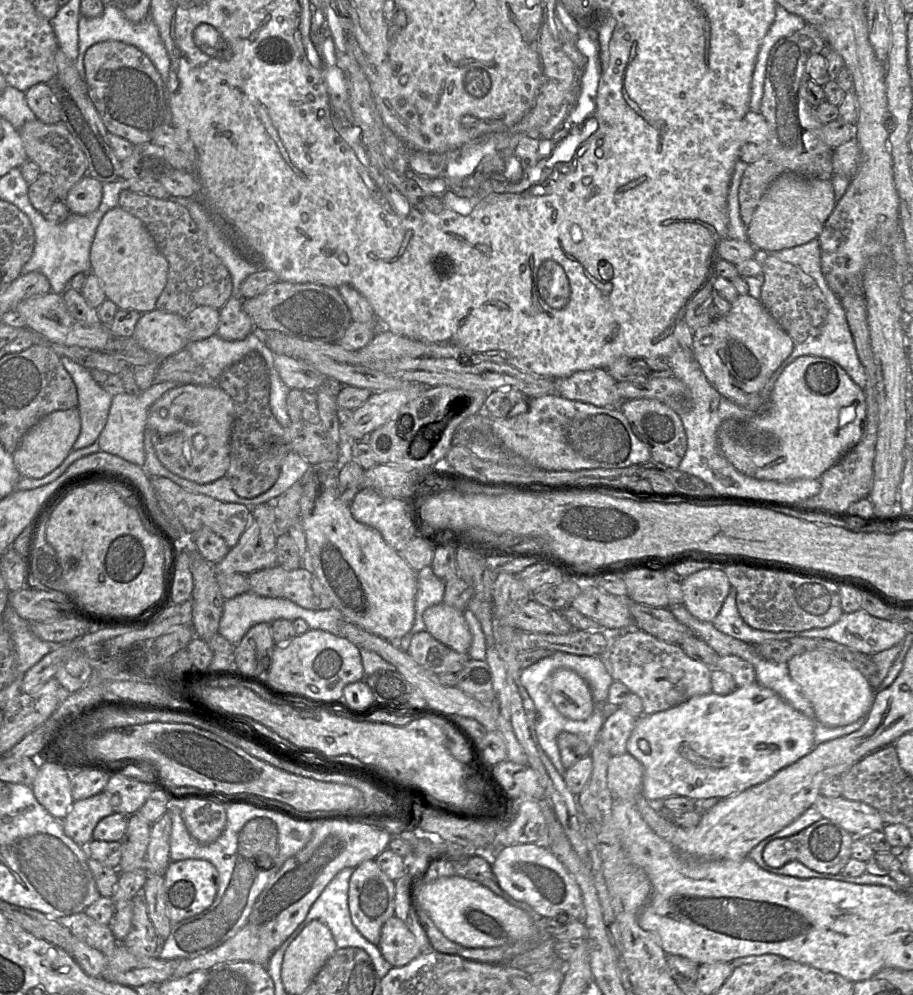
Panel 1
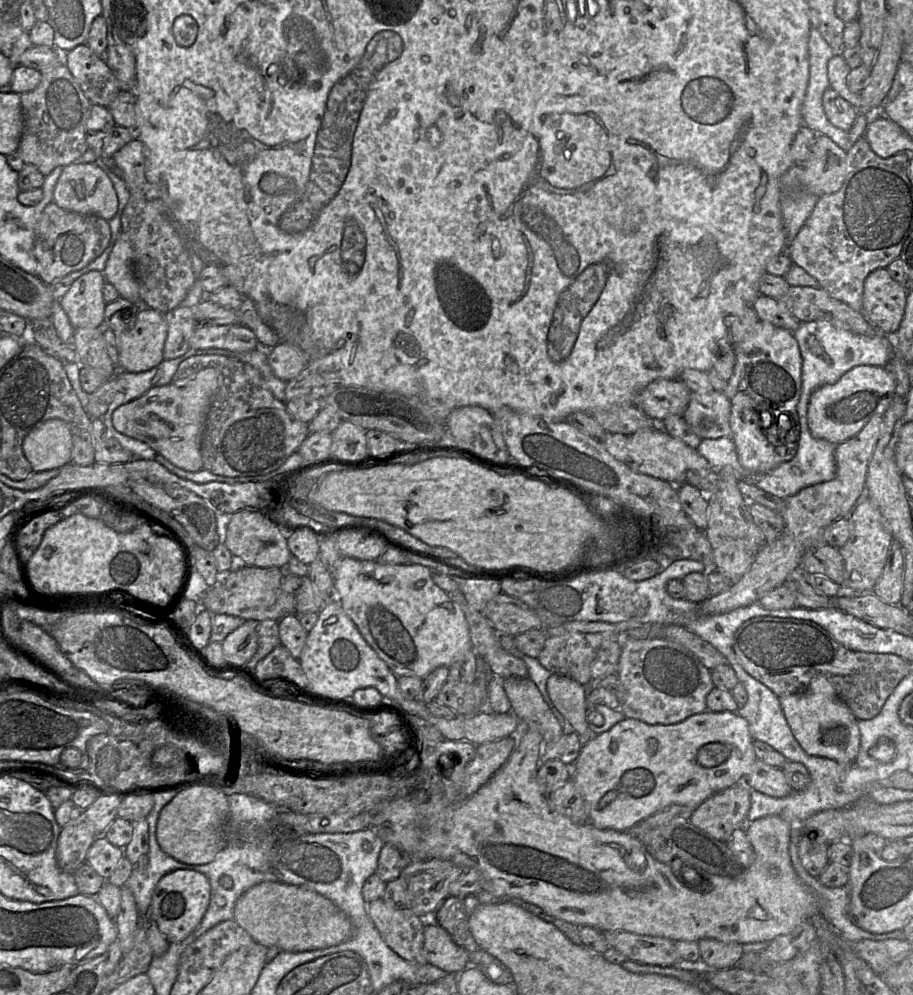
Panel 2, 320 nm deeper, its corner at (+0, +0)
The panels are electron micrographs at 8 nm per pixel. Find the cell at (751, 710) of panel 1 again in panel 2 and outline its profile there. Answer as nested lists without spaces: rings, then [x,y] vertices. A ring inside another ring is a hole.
[[[706,710],[704,712],[691,715],[678,723],[654,725],[645,723],[638,719],[624,717],[624,719],[616,723],[607,731],[599,735],[594,735],[588,742],[583,744],[578,758],[571,766],[570,779],[574,781],[588,805],[589,823],[601,829],[628,831],[640,821],[657,814],[670,805],[681,804],[691,808],[697,808],[702,802],[713,794],[743,781],[751,772],[753,765],[757,760],[753,747],[753,740],[754,739],[751,736],[748,722],[736,712],[713,712]]]

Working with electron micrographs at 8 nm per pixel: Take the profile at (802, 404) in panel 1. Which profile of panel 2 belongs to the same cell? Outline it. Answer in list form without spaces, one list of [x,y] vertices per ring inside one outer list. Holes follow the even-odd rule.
[[[861,365],[846,372],[834,384],[824,385],[810,397],[807,419],[811,435],[838,445],[854,437],[874,415],[889,407],[896,388],[893,374],[880,366]]]

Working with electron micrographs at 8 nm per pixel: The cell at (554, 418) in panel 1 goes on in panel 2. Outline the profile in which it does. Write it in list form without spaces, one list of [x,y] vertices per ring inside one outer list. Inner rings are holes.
[[[640,429],[632,434],[605,433],[600,441],[615,459],[632,470],[667,481],[675,486],[686,483],[685,474],[689,470],[712,468],[697,449],[691,448],[682,440],[672,437],[661,429]]]

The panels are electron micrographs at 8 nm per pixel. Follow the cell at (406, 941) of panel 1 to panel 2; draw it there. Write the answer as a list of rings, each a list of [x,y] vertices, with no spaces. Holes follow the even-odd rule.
[[[426,923],[424,925],[424,950],[427,962],[446,971],[447,973],[459,974],[465,969],[470,960],[468,952],[457,945],[450,934],[438,924]]]

